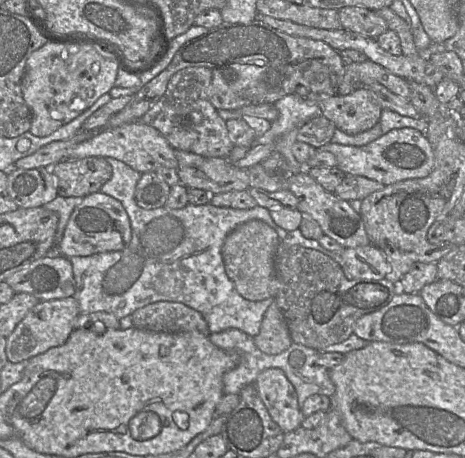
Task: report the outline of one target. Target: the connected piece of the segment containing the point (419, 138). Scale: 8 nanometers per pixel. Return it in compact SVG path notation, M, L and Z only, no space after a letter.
M408 127L390 130L363 146L329 142L318 149L331 152L336 157L337 168L344 174L363 176L384 186L402 180L426 177L431 173L435 162L432 147L425 133Z

